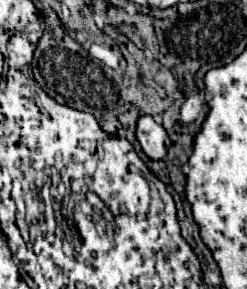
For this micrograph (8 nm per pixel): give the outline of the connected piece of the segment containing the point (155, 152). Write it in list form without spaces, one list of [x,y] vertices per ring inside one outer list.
[[[141,116],[137,122],[137,140],[151,160],[163,160],[171,146],[165,128],[153,116]]]

